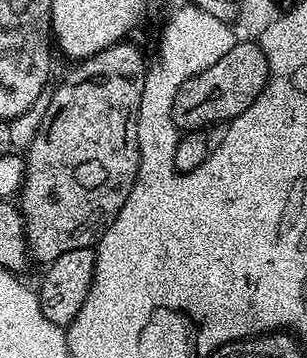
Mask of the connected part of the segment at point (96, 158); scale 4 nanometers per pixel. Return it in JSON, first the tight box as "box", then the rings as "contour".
{"box":[17,41,149,265],"contour":[[[124,41],[72,67],[75,68],[58,81],[39,131],[25,148],[24,177],[17,203],[27,228],[28,252],[40,265],[52,263],[69,249],[92,246],[119,216],[139,172],[137,117],[149,68],[143,64],[142,53],[131,41]]]}

